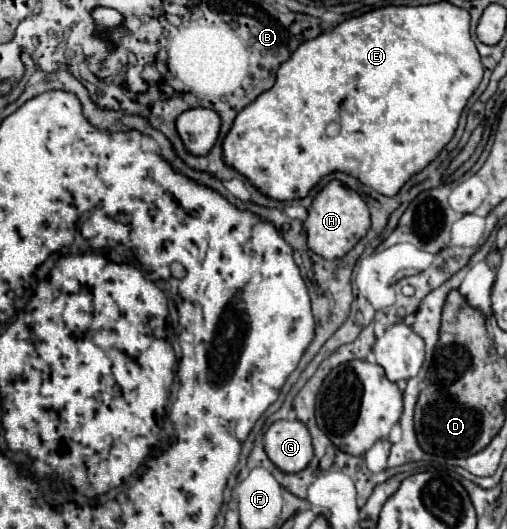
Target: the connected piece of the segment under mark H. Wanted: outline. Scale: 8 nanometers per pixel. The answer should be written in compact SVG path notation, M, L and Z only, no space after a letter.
M330 181L312 201L308 209L308 219L304 221L304 229L308 235L308 247L316 255L324 259L340 259L370 229L370 211L356 191L344 187L340 181Z

